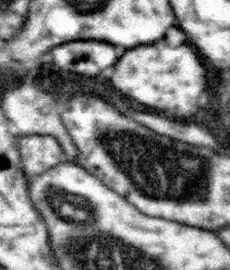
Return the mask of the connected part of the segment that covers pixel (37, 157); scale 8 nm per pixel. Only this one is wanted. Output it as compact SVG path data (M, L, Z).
M51 135L16 136L16 142L24 175L40 174L64 161L61 146Z

